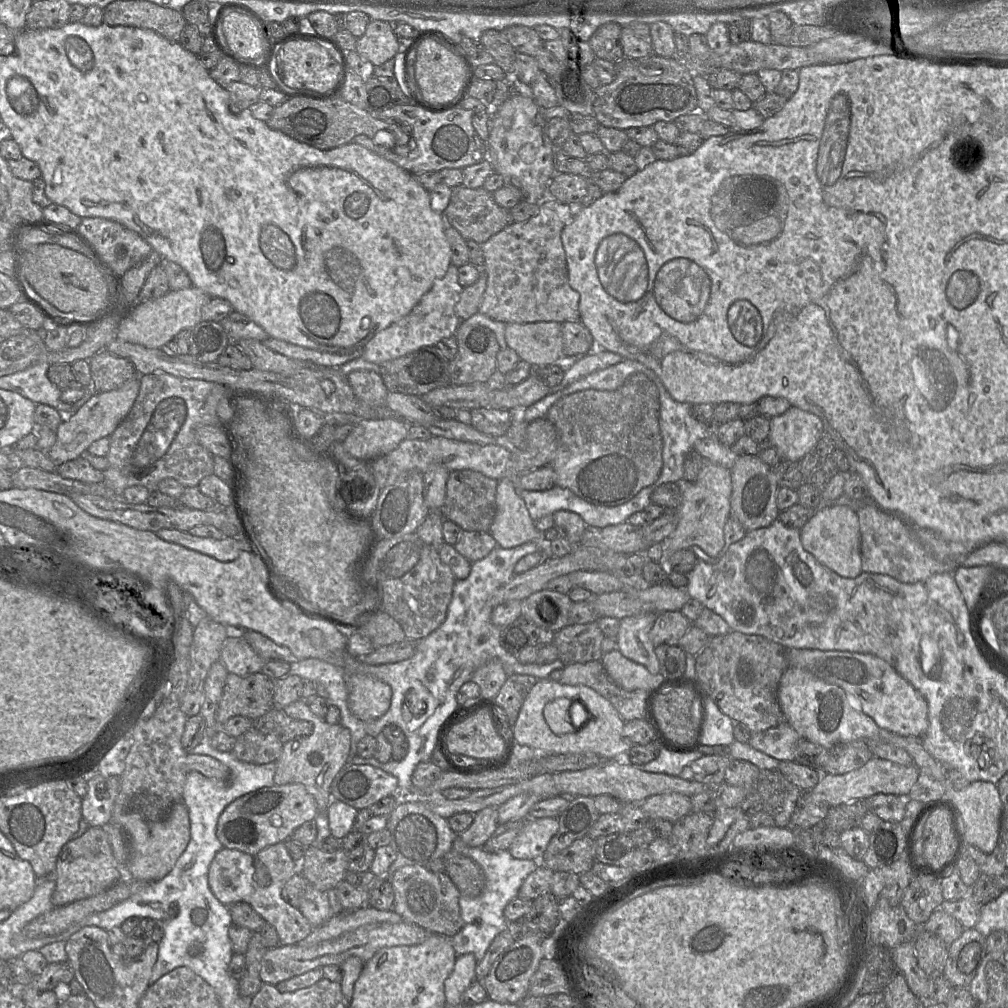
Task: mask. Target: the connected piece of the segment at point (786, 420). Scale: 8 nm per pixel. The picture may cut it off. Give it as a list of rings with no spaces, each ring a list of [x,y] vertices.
[[[791,406],[783,414],[770,419],[768,440],[782,460],[799,462],[807,453],[815,449],[824,432],[822,420],[815,414]]]

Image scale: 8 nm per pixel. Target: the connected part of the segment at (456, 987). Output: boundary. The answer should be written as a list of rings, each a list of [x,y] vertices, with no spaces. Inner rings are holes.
[[[472,953],[457,957],[454,969],[444,983],[445,999],[448,1006],[462,1004],[464,991],[476,980],[477,964]]]

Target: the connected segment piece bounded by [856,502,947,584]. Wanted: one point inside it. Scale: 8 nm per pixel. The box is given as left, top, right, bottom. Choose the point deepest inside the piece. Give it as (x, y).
(888, 546)

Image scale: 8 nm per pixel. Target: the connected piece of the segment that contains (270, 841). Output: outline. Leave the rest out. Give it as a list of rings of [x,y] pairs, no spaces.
[[[302,784],[273,785],[230,803],[219,817],[216,834],[225,848],[257,854],[268,846],[284,843],[299,826],[314,821],[317,814],[316,801]]]

